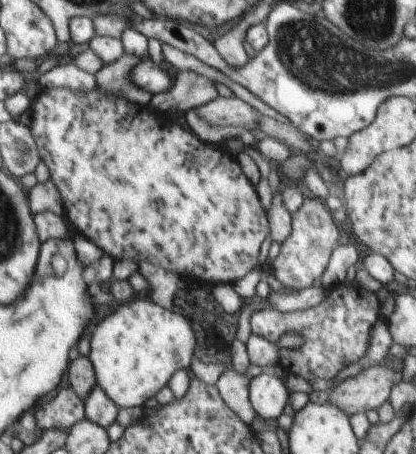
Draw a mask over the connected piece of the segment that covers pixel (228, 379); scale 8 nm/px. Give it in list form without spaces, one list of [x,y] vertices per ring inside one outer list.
[[[233,367],[225,370],[215,383],[226,405],[249,426],[257,413],[249,400],[248,375],[238,373]]]

